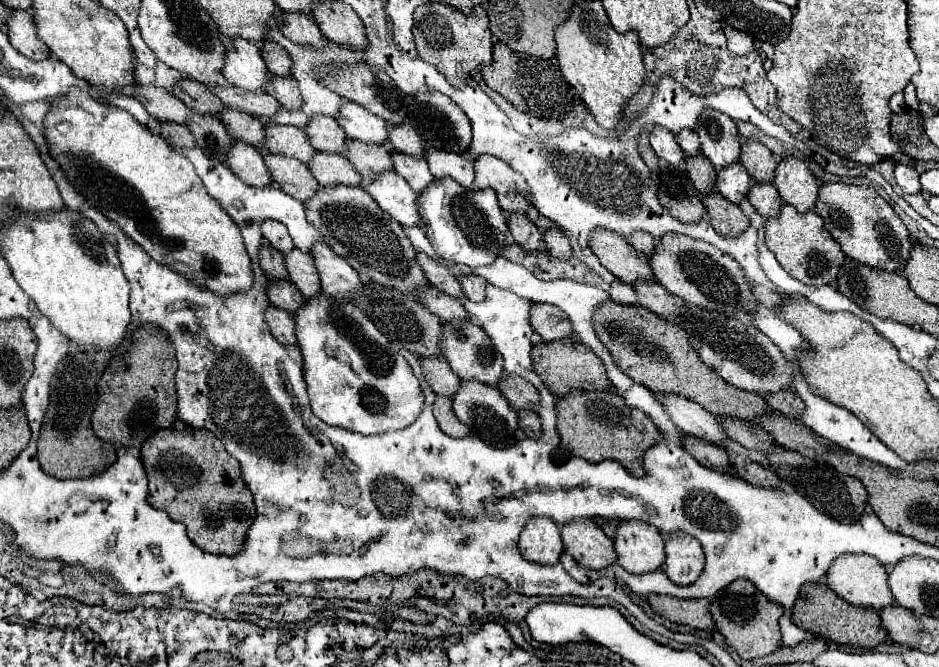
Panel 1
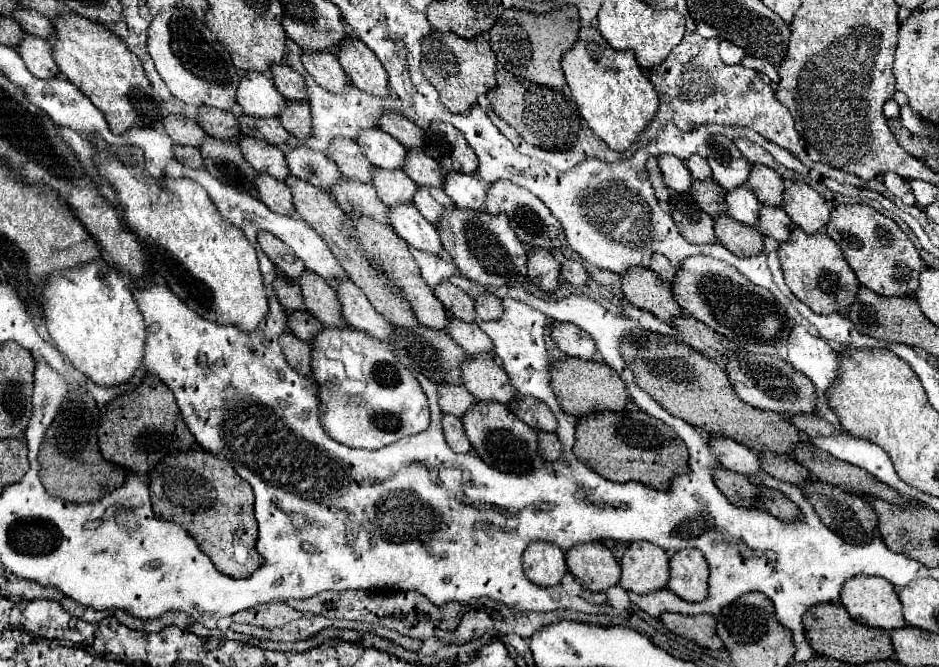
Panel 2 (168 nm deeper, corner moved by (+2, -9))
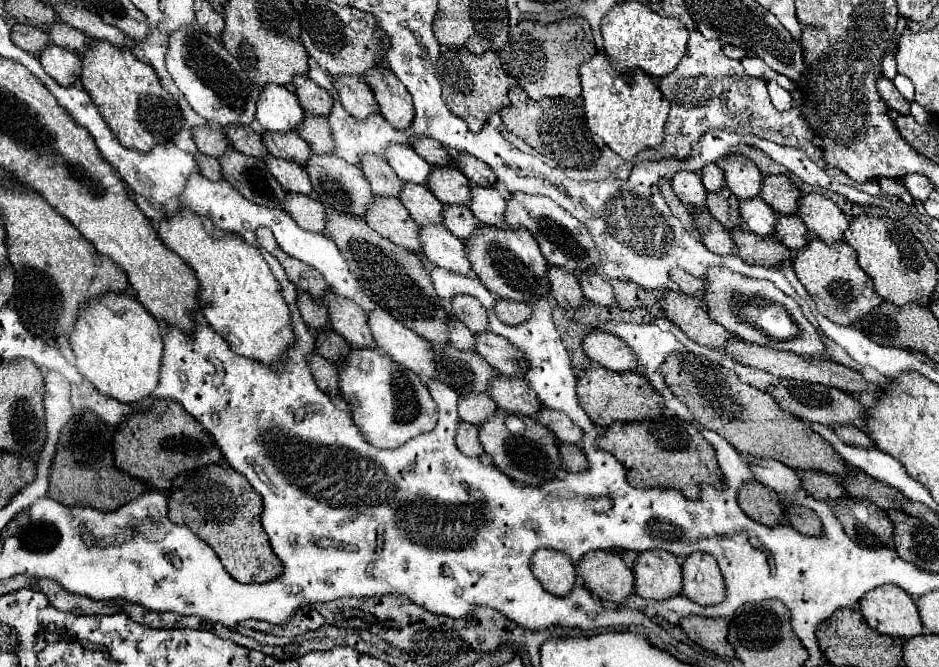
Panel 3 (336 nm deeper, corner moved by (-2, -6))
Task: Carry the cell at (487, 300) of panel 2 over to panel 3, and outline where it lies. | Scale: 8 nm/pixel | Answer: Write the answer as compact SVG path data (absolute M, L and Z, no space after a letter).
M497 300L495 304L495 314L501 322L517 326L525 320L529 320L531 314L531 306L523 304L523 302L511 302L511 300Z

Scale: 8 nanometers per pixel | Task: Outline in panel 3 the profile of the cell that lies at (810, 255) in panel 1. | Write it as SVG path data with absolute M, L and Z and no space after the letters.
M811 238L807 246L809 248L803 248L795 254L793 270L799 278L799 282L809 292L809 296L815 300L817 310L825 318L829 318L835 324L853 326L869 310L873 310L875 306L879 306L883 302L883 298L877 294L877 290L873 286L873 280L857 264L857 252L849 244L837 242L837 244L829 246L823 240Z

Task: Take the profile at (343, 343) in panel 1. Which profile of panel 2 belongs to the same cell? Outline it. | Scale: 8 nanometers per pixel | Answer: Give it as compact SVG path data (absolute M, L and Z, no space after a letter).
M323 327L311 341L311 349L311 373L319 385L321 427L335 441L349 447L379 449L429 427L427 397L387 343L353 327Z

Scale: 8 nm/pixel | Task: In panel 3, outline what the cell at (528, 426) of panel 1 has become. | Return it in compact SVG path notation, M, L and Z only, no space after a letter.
M561 444L559 450L561 450L563 470L567 470L567 472L585 472L587 470L587 458L579 446Z

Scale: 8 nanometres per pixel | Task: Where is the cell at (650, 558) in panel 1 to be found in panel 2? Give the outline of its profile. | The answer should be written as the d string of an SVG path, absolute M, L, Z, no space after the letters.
M631 543L621 557L621 581L623 589L635 591L639 595L661 589L669 579L669 557L667 553L649 543Z

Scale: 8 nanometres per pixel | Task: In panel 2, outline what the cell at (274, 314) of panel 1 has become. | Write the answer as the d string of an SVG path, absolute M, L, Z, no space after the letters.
M285 331L285 335L281 335L279 343L281 343L283 355L285 355L285 359L289 361L289 365L291 365L295 371L299 371L301 375L309 375L309 373L311 373L311 367L309 367L311 347L309 347L309 343L297 339L297 337L291 335L289 331Z

